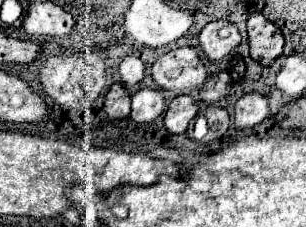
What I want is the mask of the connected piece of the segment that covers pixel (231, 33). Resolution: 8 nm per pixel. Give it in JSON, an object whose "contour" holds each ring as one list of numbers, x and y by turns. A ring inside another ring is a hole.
{"contour":[[213,21,207,23,201,33,197,35,199,47,203,49,203,53,211,59,211,61,219,61,223,59,235,45,239,45,241,35,237,31,237,27,231,21]]}

